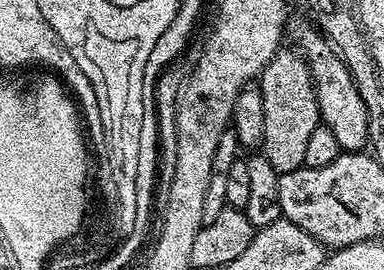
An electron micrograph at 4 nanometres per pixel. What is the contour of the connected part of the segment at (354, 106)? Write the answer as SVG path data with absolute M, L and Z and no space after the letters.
M298 23L294 28L291 26L288 35L289 38L290 35L294 38L293 46L312 73L321 126L332 129L332 134L336 136L336 141L340 141L343 152L361 152L368 143L368 109L364 109L364 101L360 98L360 92L356 90L356 81L352 73L348 73L348 65L340 61L334 47L322 36L317 26L307 23Z

